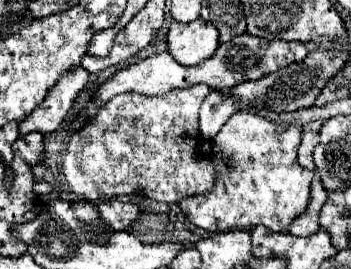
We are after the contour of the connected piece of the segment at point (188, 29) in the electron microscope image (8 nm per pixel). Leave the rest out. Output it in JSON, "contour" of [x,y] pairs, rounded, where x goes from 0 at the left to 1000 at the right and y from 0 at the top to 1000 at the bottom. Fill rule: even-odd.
{"contour":[[[581,74],[536,89],[490,82],[479,104],[479,193],[519,245],[558,245],[598,216],[621,178],[621,112]]]}

